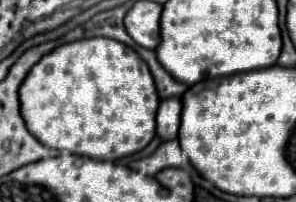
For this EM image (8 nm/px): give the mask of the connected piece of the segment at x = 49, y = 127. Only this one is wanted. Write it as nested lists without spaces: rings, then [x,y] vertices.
[[[112,38],[62,44],[34,64],[18,88],[28,132],[48,148],[114,162],[140,152],[154,138],[158,94],[146,62]]]

